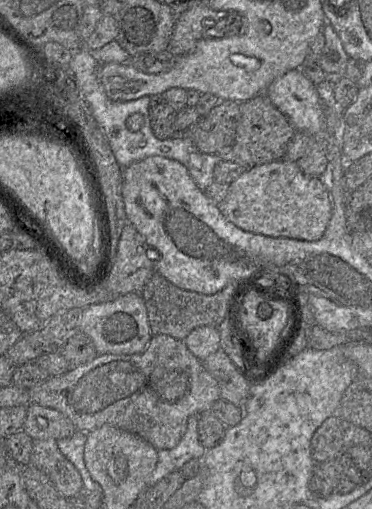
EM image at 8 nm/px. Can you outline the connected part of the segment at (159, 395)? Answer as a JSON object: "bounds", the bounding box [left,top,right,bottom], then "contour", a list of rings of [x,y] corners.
{"bounds":[29,335,220,450],"contour":[[[155,335],[152,336],[148,346],[141,353],[126,355],[111,353],[98,354],[90,362],[77,367],[71,367],[66,373],[55,377],[49,377],[44,382],[30,388],[29,394],[30,404],[37,404],[58,410],[72,422],[76,430],[90,432],[102,427],[103,425],[110,425],[142,437],[157,450],[169,450],[174,448],[183,437],[186,431],[188,419],[193,415],[201,415],[202,413],[209,412],[212,405],[220,399],[220,388],[219,381],[203,367],[202,361],[190,352],[184,343],[184,340],[177,340],[168,335]]]}

